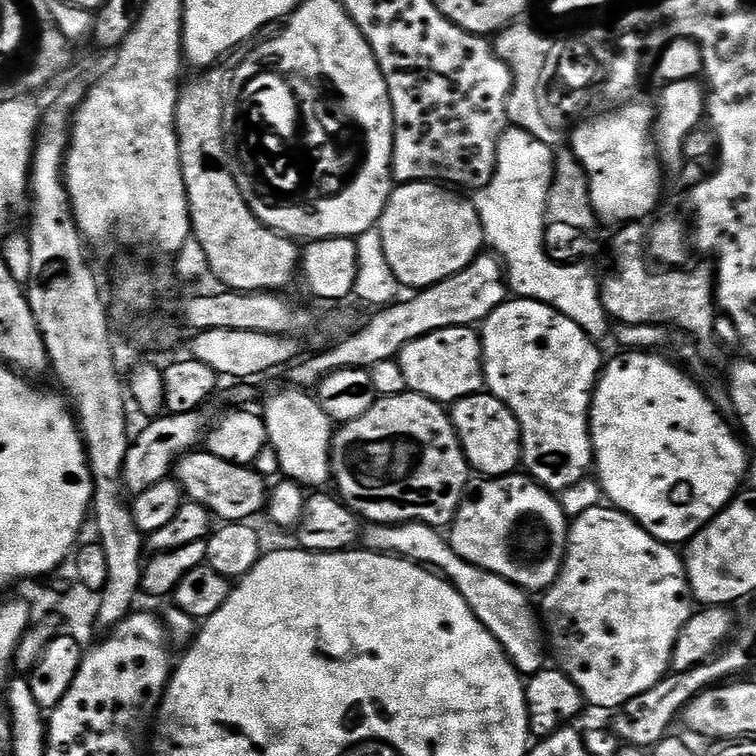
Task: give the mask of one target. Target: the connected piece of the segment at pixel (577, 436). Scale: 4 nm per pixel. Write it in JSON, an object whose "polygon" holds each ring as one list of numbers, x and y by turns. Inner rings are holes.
{"polygon":[[509,298,502,306,498,306,498,310,494,310,484,319,479,333,484,346,484,383,487,391,491,395,497,396,512,411,514,418,518,418,520,441,524,447,522,464,525,469,528,467,527,475,553,494,562,493,570,486,574,486,574,482,585,479,594,468,592,429,588,426,588,413,592,407,592,394,596,390,596,381,599,380,602,371,602,359,600,360,600,352,596,349,599,348,597,341,586,335,582,326,578,326,578,322,570,322,570,318,566,318,566,314,554,310,550,305,537,300,521,300,519,298]]}

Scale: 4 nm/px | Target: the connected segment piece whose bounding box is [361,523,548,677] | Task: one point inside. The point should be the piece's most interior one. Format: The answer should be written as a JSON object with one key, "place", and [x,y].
{"place":[505,609]}

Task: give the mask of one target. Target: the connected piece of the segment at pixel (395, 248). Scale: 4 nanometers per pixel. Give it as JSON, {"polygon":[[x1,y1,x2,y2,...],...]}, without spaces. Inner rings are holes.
{"polygon":[[402,184,392,189,392,197,386,202,380,215,378,231,382,238,382,250,386,250,386,262,394,270,394,278,408,290,423,290,461,272,481,255,485,247,482,222,471,199,459,200,455,191,439,184]]}

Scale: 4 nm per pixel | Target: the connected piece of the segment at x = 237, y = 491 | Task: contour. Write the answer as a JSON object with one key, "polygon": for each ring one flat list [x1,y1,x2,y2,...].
{"polygon":[[193,450,176,461,174,479,191,503,204,504,217,521,239,524,269,507,270,484,255,467,226,462,207,450]]}

